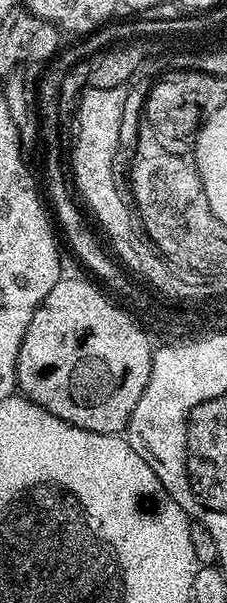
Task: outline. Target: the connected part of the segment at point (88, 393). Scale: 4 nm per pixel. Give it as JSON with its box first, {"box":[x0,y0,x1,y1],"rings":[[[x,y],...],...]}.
{"box":[16,275,150,435],"rings":[[[66,275],[58,280],[52,291],[48,291],[44,303],[40,303],[36,315],[32,315],[32,323],[28,323],[28,331],[22,340],[16,363],[16,389],[44,411],[84,431],[122,435],[132,419],[132,411],[136,411],[134,401],[140,401],[142,385],[146,386],[150,357],[146,357],[146,341],[142,333],[130,325],[131,320],[123,313],[108,311],[106,304],[100,303],[86,284],[81,276],[72,281]]]}

